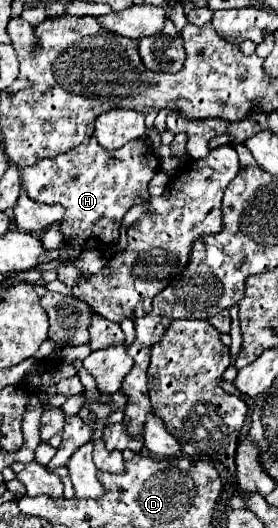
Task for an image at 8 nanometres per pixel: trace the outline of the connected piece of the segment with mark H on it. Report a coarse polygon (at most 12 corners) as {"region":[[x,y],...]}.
{"region":[[88,138],[22,170],[22,188],[66,208],[60,258],[118,240],[148,198],[144,140]]}

